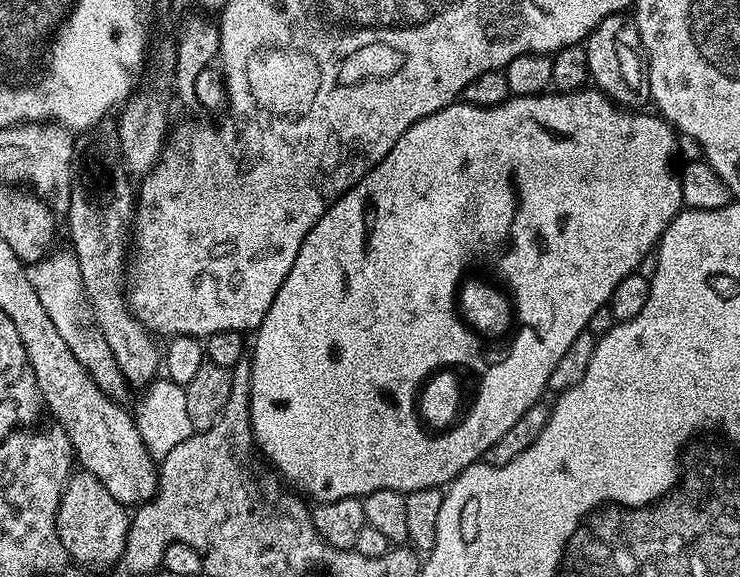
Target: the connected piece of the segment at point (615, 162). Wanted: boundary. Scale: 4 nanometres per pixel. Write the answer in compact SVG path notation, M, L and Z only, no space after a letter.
M585 86L578 92L552 90L538 96L512 96L506 102L493 108L457 102L414 122L414 126L410 126L410 130L406 130L406 134L402 134L402 138L398 138L394 146L390 146L390 154L386 154L386 158L382 158L382 162L378 162L378 166L374 166L367 172L352 189L343 192L328 207L326 214L322 214L322 218L314 222L310 234L306 234L298 250L298 258L294 258L294 266L290 266L290 274L286 274L286 282L278 286L278 294L274 294L274 302L270 302L270 310L266 310L266 318L262 318L259 328L255 329L256 345L253 348L251 345L250 348L252 362L250 418L256 447L269 465L293 489L301 493L309 492L314 498L313 501L325 504L347 496L363 498L374 490L398 490L407 494L423 488L447 486L451 484L455 476L462 474L462 470L466 470L466 466L475 464L483 458L486 450L490 450L490 446L494 446L494 442L498 442L498 438L502 438L502 434L506 434L506 430L510 430L510 426L514 426L514 422L518 422L518 418L522 418L522 414L530 410L530 406L541 403L543 396L540 395L548 388L550 373L553 372L554 366L558 366L562 354L566 354L570 342L574 342L578 334L586 331L594 310L607 305L608 300L614 294L614 286L618 286L622 278L637 271L641 267L639 264L647 256L649 259L650 253L659 245L666 226L670 226L672 219L684 208L680 174L677 165L672 165L672 159L677 159L678 156L677 133L663 116L649 112L648 110L625 110L595 87Z

